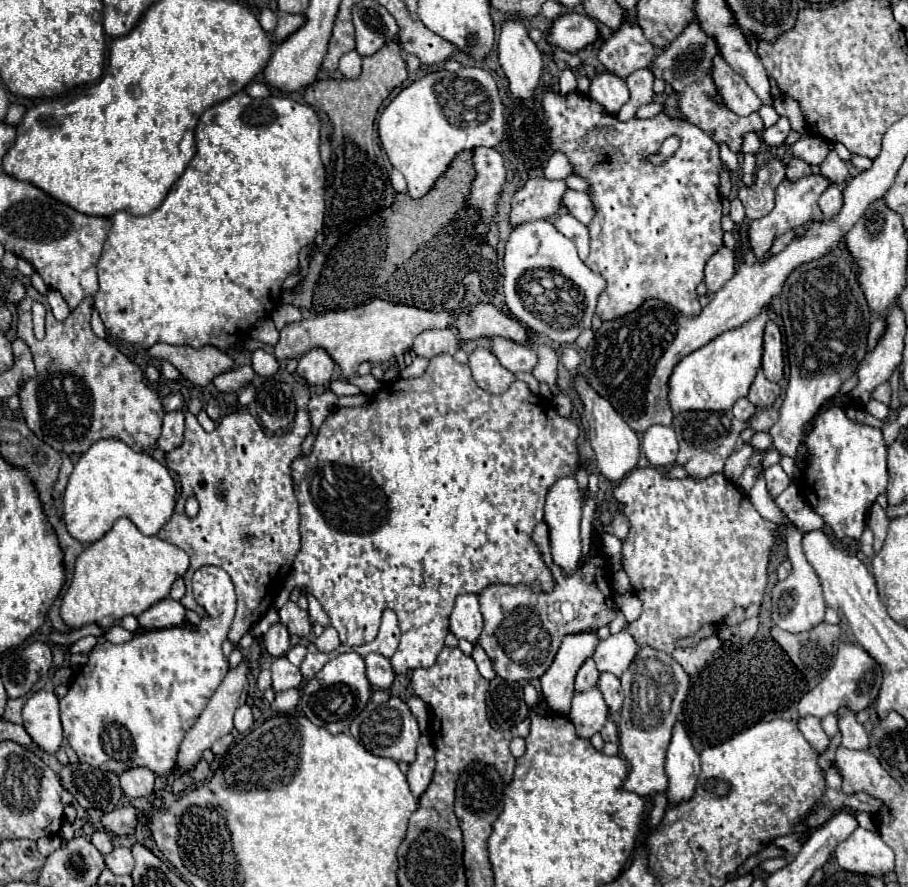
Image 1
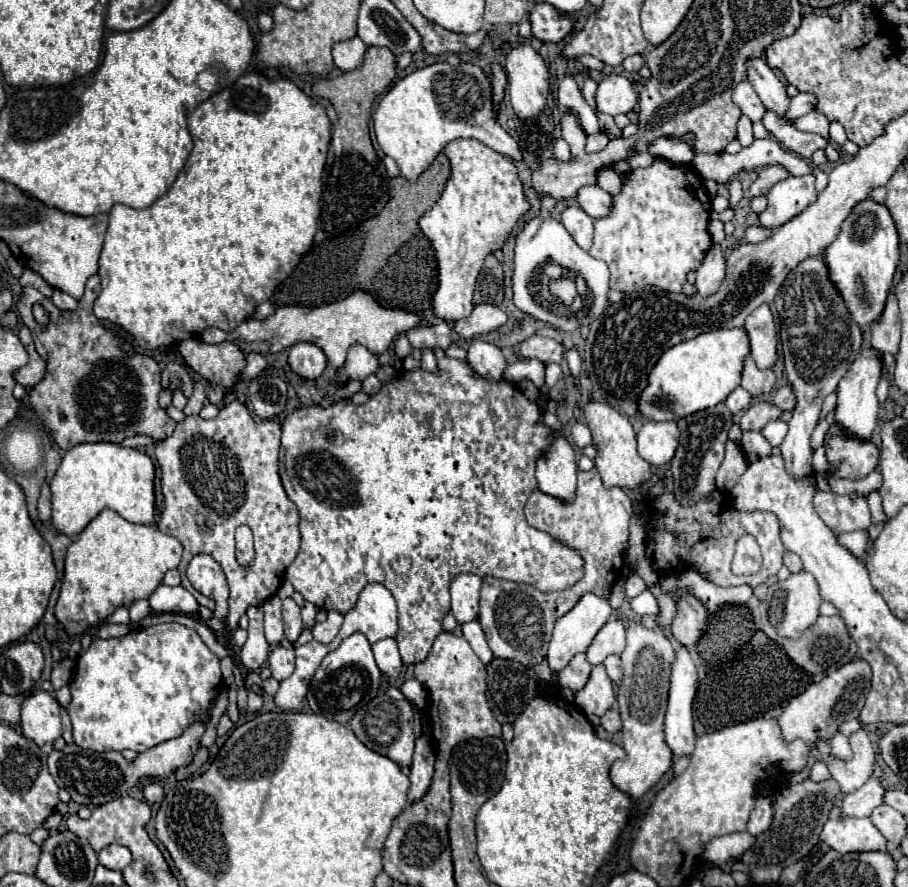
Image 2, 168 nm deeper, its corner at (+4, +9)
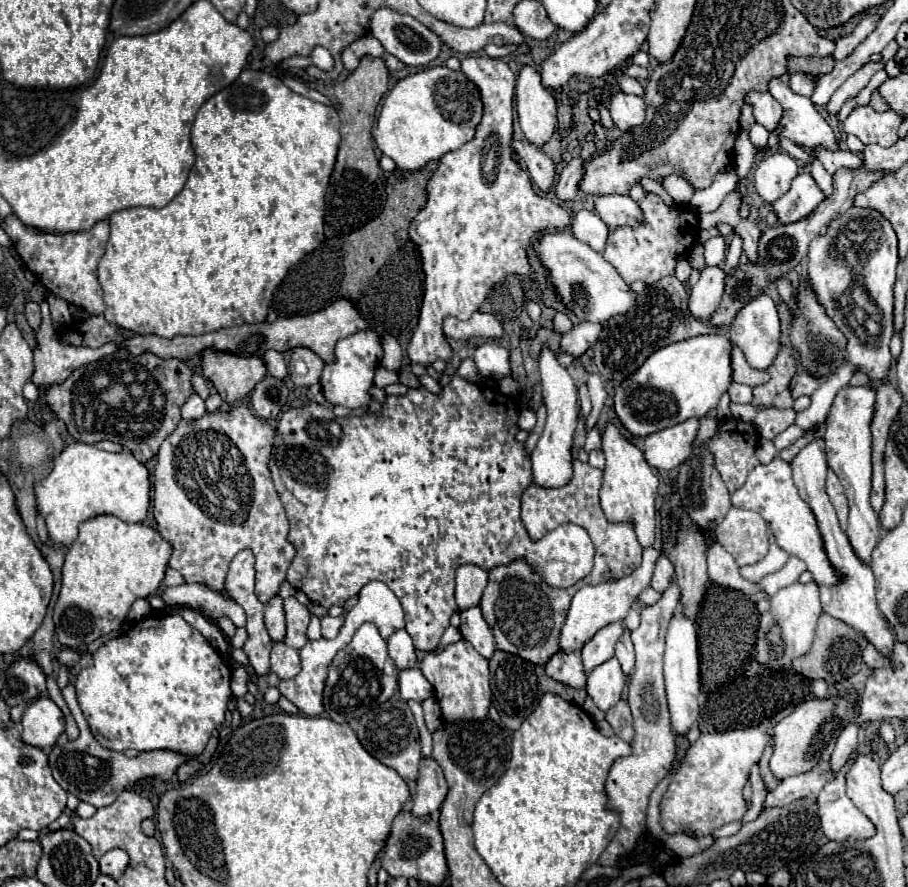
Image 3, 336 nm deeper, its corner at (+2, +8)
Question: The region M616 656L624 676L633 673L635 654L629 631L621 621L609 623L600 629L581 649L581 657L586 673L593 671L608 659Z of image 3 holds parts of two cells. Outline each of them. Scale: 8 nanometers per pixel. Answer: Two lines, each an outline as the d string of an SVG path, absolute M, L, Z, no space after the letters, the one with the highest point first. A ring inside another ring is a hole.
M621 621L609 623L582 647L581 657L587 674L615 656L616 643L625 630Z
M625 630L625 633L620 636L620 640L616 643L615 656L620 662L624 676L633 673L635 654L633 653L633 645L628 630Z

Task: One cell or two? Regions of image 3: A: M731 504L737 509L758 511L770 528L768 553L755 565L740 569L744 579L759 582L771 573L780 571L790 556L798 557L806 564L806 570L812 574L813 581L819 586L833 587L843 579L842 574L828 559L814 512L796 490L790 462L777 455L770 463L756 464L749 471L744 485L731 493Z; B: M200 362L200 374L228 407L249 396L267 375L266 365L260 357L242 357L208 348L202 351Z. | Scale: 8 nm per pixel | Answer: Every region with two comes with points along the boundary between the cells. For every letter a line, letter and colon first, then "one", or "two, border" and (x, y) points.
A: two, border (771, 529), (775, 542), (790, 555)
B: one

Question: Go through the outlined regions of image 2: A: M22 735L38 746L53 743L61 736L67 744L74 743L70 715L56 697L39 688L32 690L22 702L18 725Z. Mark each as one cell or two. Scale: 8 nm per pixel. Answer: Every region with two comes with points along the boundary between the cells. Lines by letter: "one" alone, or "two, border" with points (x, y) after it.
A: two, border (61, 707), (61, 721), (61, 735)

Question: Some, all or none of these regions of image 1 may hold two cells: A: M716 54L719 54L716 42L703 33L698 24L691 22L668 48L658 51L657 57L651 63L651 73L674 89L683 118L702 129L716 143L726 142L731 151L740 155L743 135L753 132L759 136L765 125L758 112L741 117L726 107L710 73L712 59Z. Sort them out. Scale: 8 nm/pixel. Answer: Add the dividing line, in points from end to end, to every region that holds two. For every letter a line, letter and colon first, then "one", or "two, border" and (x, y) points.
A: one

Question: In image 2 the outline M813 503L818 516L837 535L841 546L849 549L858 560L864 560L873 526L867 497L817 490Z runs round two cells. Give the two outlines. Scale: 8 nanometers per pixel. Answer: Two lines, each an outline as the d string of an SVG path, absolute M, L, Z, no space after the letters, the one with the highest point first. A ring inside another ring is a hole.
M831 491L814 493L814 509L826 527L834 534L870 530L873 523L867 497L860 494L834 494Z
M858 530L854 532L845 532L837 535L838 542L844 548L849 549L853 556L858 557L858 560L864 560L867 547L871 537L868 538L870 530Z

